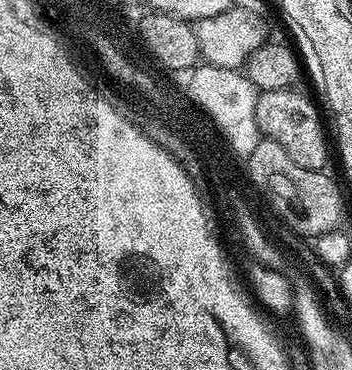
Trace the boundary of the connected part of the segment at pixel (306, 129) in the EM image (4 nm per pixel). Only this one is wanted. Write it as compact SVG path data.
M280 88L274 92L261 92L258 95L255 110L257 129L261 132L262 137L274 140L279 147L282 147L299 166L315 172L326 167L324 164L329 160L329 152L331 156L330 145L329 148L325 145L327 128L326 125L325 128L321 125L322 113L319 111L318 105L297 91Z

